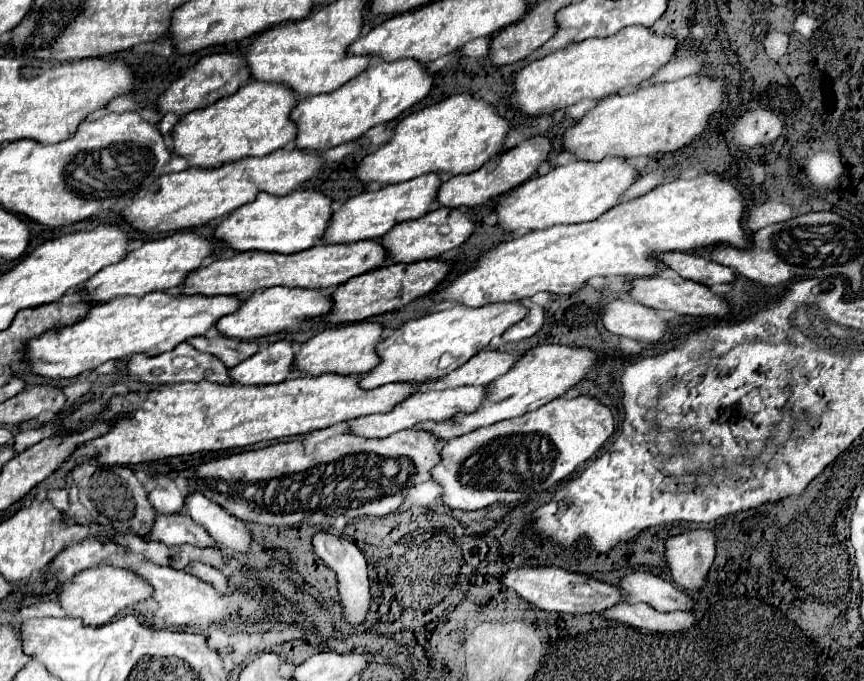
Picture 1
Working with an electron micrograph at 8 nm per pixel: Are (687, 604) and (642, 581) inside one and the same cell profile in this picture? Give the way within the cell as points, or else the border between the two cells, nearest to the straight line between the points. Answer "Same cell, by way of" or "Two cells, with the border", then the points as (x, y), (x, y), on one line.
Same cell, by way of (666, 590)

